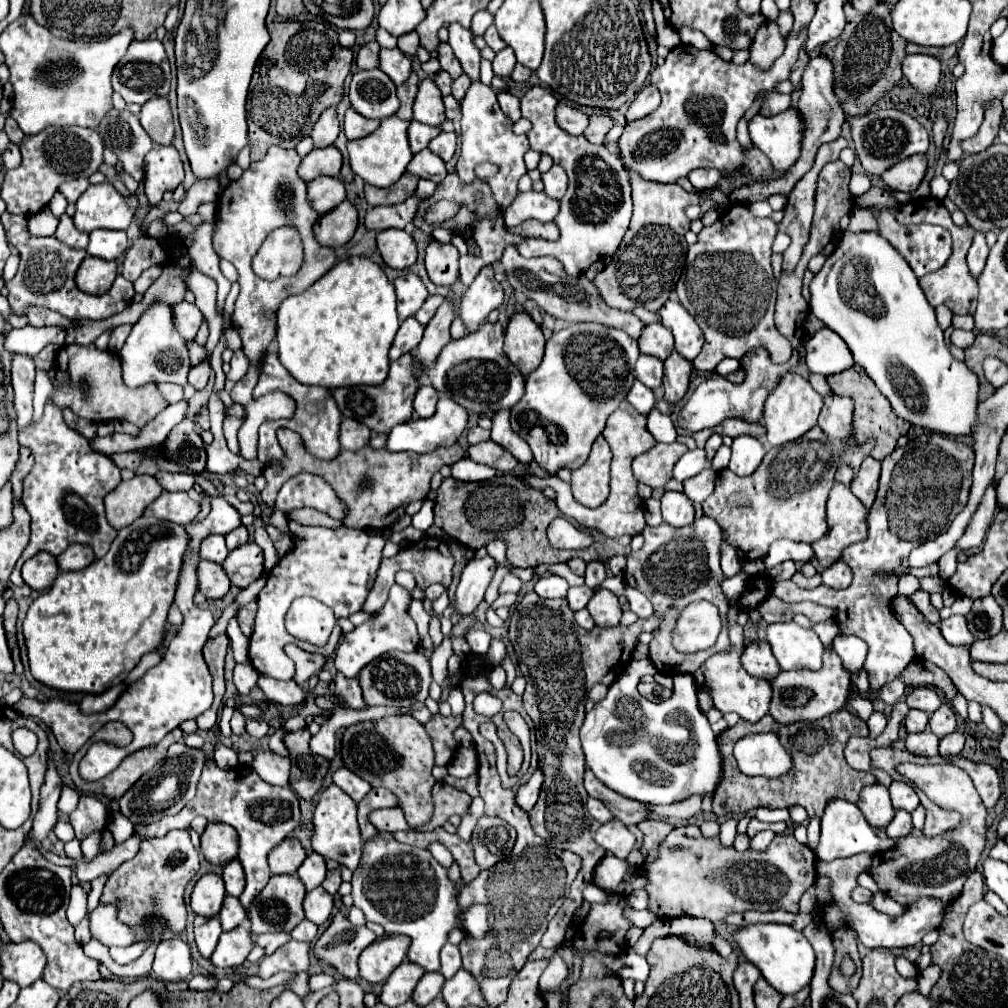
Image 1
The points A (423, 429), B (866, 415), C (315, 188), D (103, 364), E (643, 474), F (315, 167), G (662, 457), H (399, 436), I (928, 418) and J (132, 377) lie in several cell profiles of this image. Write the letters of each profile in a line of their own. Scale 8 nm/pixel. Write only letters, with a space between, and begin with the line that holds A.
A H
B
C
D
E G
F
I
J

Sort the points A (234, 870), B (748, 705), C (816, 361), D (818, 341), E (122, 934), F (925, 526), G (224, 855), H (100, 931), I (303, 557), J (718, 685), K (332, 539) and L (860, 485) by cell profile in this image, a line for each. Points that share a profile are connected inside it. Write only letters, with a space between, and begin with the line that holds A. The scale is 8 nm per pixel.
A
B J
C D
E H
F
G
I K
L

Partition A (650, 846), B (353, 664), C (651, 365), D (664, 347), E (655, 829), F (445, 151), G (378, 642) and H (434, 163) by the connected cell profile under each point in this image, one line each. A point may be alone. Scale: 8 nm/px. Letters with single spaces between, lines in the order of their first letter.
A E
B G
C
D
F
H

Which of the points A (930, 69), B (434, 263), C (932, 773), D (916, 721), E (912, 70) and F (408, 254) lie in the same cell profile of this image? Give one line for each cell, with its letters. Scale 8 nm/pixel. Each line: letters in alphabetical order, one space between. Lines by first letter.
A E
B
C
D
F

